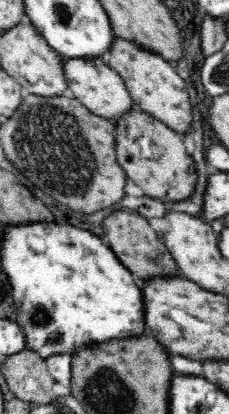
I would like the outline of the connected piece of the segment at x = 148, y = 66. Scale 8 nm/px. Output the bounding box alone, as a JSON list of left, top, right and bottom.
[105,37,191,134]

